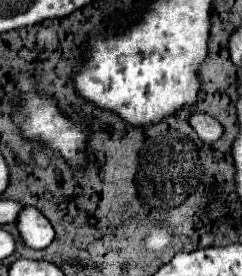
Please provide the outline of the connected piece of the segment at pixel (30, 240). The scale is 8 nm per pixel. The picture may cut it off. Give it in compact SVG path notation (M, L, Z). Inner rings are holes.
M24 207L18 213L16 227L24 245L32 249L46 249L54 239L54 229L50 221L36 207Z

